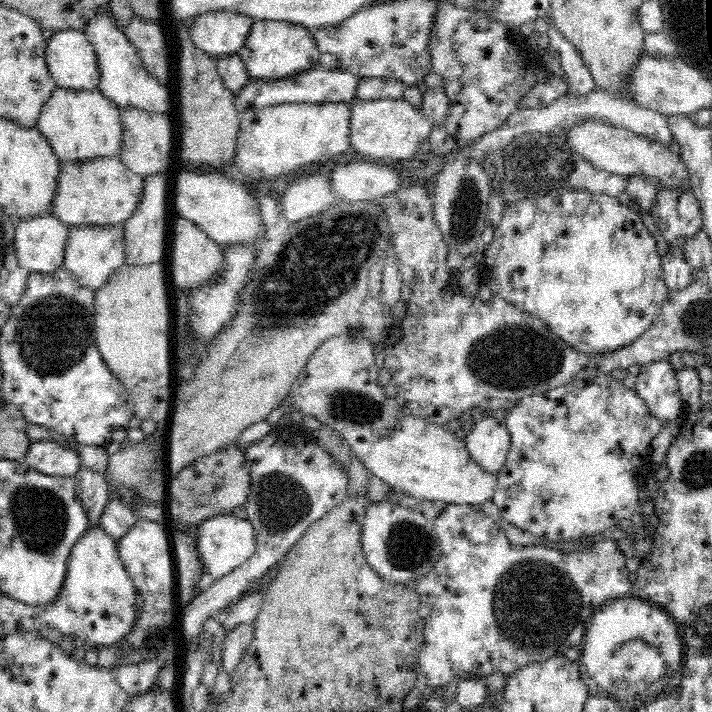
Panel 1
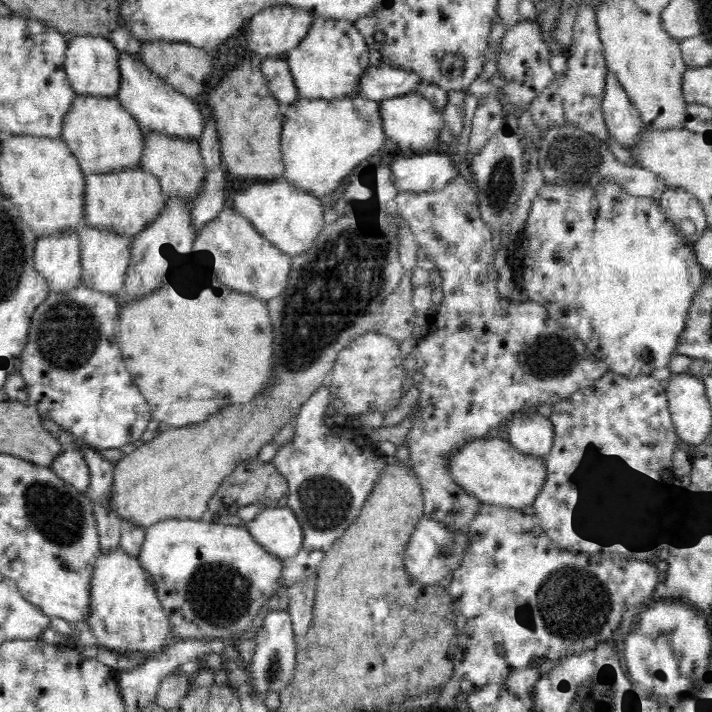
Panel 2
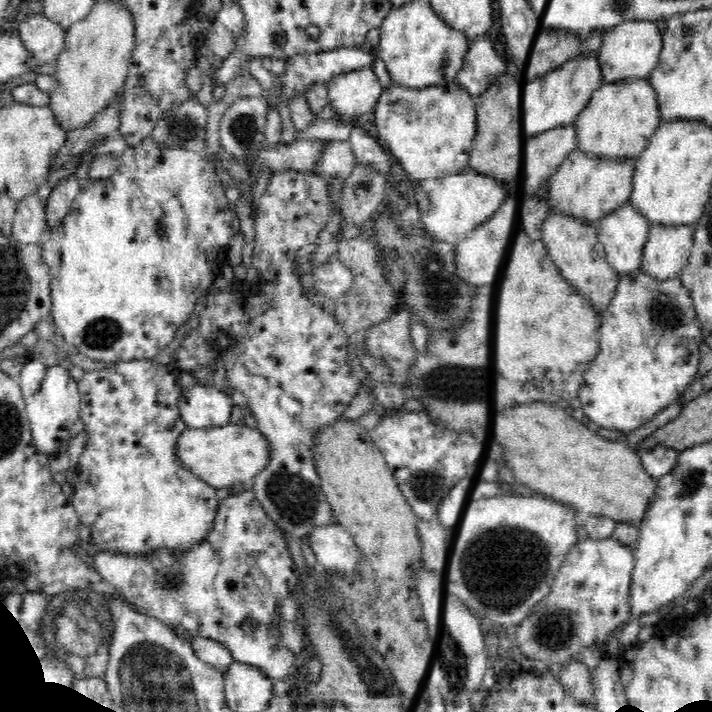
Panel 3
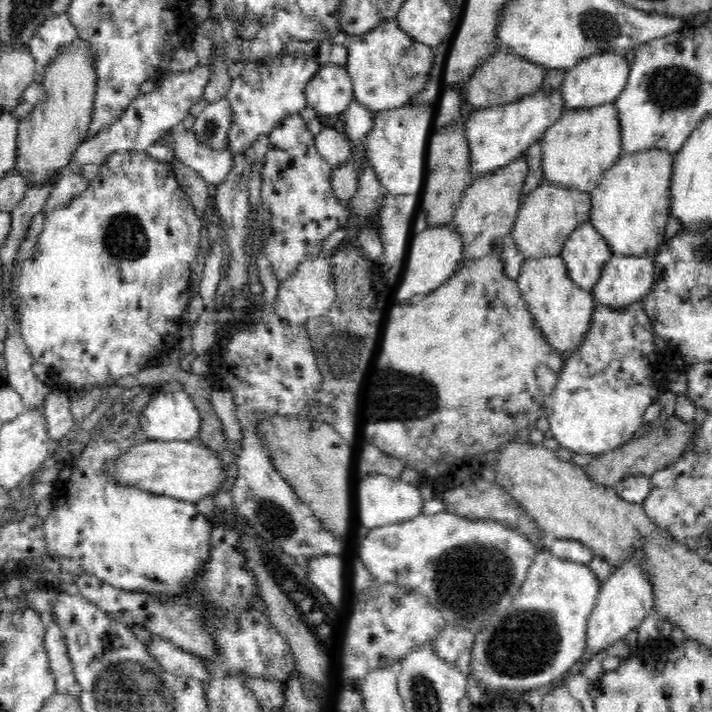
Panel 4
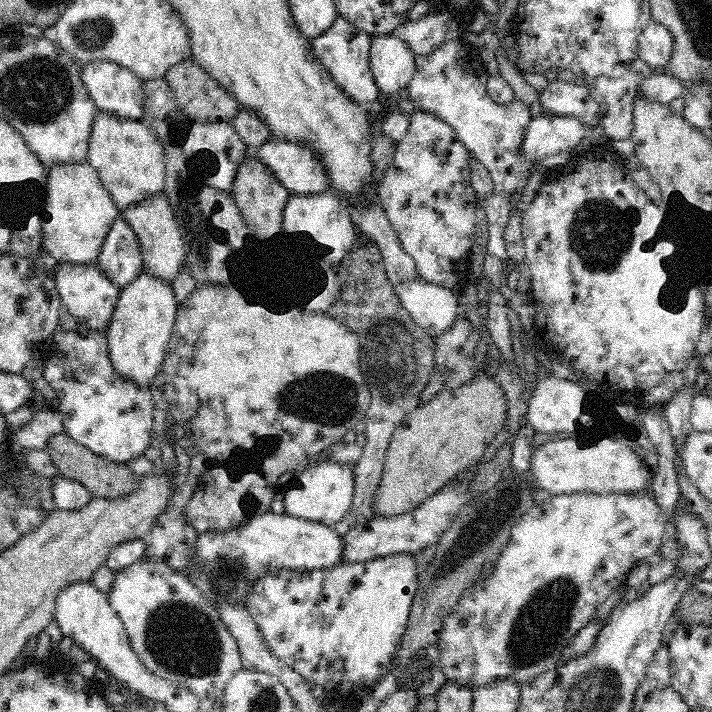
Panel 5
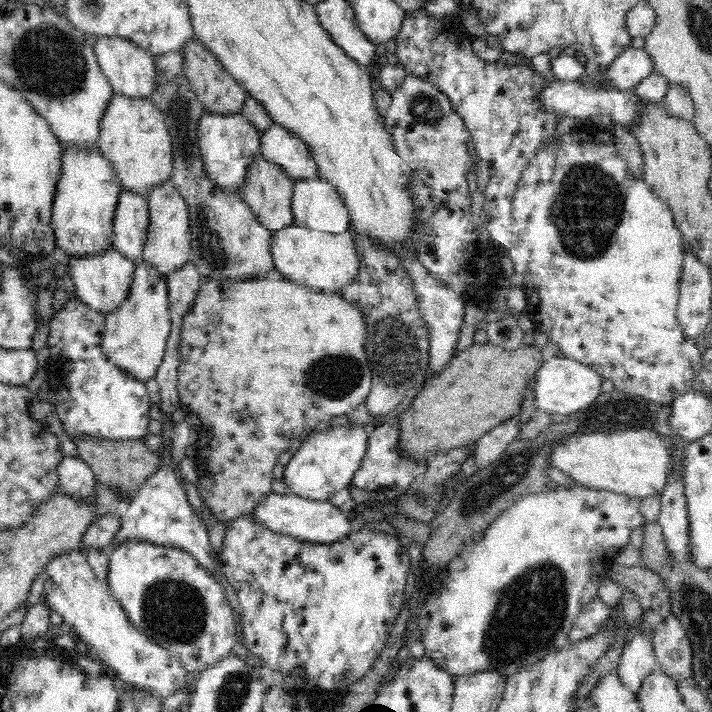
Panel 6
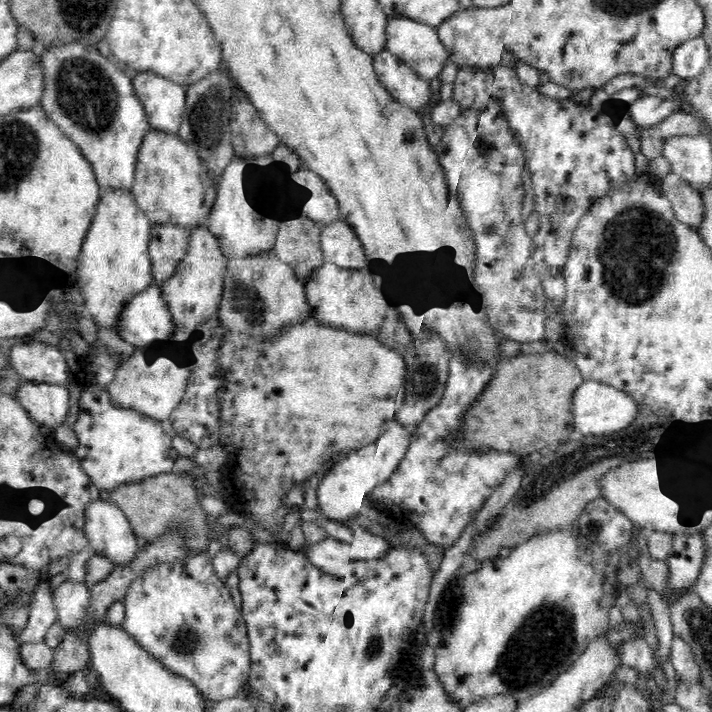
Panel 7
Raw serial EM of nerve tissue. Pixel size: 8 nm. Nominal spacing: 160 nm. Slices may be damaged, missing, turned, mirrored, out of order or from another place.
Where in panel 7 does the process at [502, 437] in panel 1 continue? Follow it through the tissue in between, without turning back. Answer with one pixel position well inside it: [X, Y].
[597, 408]

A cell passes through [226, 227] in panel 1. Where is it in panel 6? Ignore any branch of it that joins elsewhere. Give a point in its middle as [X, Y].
[316, 206]

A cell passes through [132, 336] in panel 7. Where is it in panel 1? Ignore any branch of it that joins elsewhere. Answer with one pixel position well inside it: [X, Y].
[41, 241]

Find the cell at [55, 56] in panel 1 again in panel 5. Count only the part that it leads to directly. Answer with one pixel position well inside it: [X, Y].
[115, 90]

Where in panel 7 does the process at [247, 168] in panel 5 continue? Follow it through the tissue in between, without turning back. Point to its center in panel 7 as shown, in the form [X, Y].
[297, 242]

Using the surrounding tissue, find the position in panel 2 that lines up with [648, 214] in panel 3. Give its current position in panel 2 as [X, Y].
[82, 235]

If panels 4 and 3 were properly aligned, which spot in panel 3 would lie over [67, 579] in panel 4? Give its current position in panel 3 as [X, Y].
[92, 559]

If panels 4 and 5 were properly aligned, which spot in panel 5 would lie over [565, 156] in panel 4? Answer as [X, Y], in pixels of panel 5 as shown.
[135, 158]

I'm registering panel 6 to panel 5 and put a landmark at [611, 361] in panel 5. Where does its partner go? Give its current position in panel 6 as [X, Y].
[609, 350]

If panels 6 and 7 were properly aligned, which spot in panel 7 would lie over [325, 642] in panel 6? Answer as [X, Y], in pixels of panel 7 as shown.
[341, 662]

